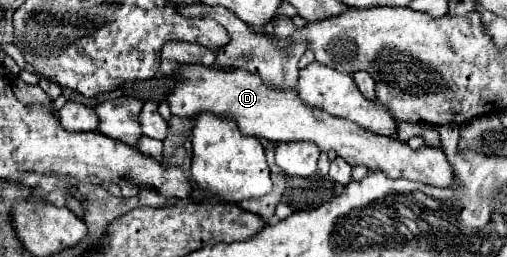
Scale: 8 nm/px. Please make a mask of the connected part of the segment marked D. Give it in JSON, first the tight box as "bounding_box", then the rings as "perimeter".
{"bounding_box":[167,65,455,187],"perimeter":[[[185,65],[177,71],[177,83],[175,83],[175,89],[167,97],[167,103],[171,107],[171,113],[177,115],[177,117],[189,117],[191,119],[201,111],[211,111],[215,115],[223,115],[223,113],[231,115],[239,123],[239,129],[243,133],[255,135],[255,137],[261,137],[261,139],[269,139],[269,141],[315,141],[321,151],[335,151],[337,157],[345,159],[353,167],[363,165],[369,171],[383,171],[389,177],[405,177],[405,179],[411,179],[411,181],[437,185],[437,187],[449,187],[451,183],[455,183],[455,175],[451,175],[451,165],[447,163],[447,157],[443,155],[441,149],[435,149],[435,147],[411,149],[407,143],[403,143],[395,137],[375,135],[373,131],[363,129],[349,119],[335,117],[335,115],[329,115],[327,111],[305,105],[295,89],[273,87],[273,85],[265,83],[257,73],[251,73],[251,71],[243,71],[243,69],[229,71],[229,69],[211,69],[211,67],[205,67],[205,65]]]}

